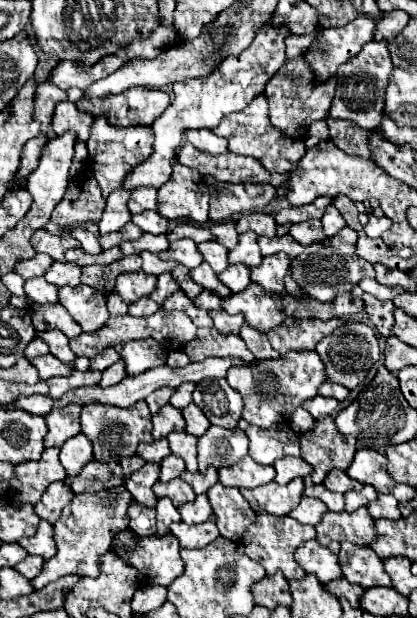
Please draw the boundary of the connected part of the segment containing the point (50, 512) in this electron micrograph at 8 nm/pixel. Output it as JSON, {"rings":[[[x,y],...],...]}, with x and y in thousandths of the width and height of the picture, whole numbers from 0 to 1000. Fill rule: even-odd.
{"rings":[[[134,778],[106,794],[101,807],[82,817],[82,827],[96,840],[110,840],[129,850],[139,843],[149,824],[173,811],[173,804],[177,804],[173,791],[153,778]]]}

